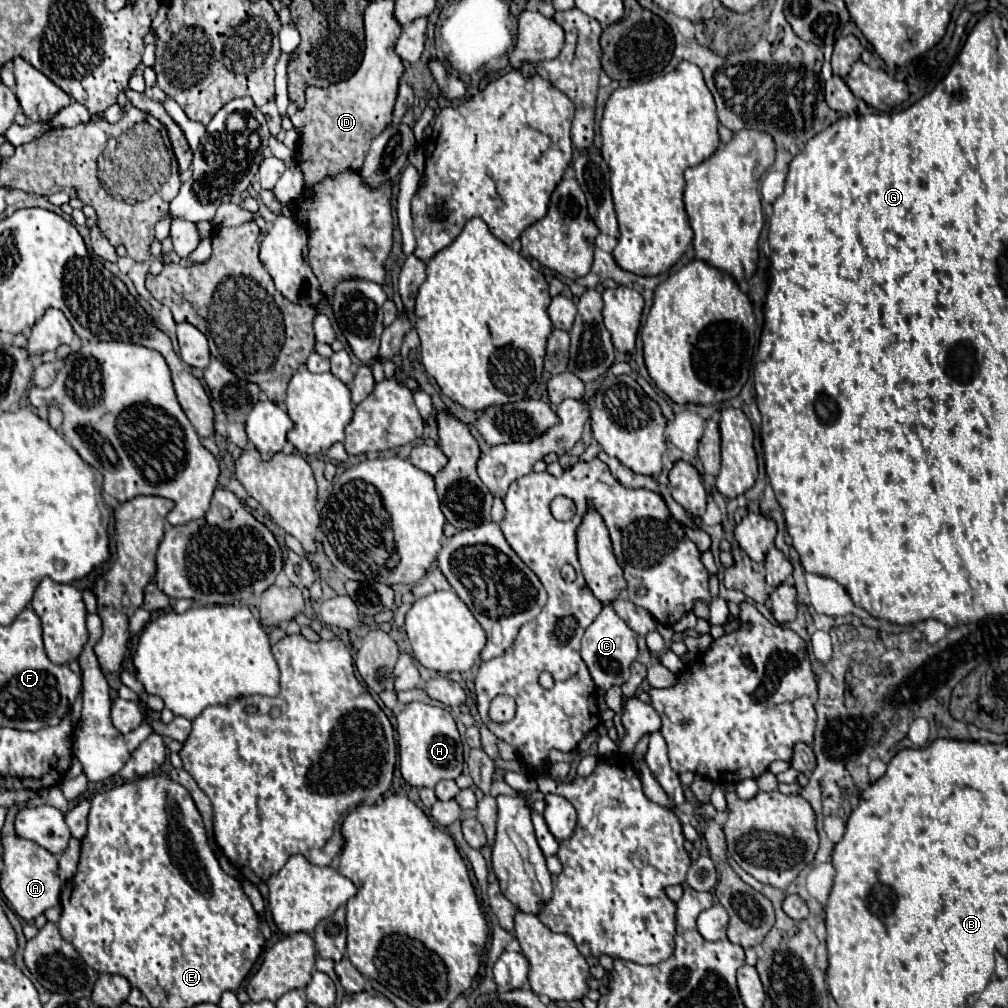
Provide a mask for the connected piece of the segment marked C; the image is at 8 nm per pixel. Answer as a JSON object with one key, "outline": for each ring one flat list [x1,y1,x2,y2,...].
{"outline":[[603,606,601,614,593,620,593,624,585,630,581,640,581,658,589,666,589,672,599,688,599,692,607,692,611,686,623,686,629,678,629,666,637,658,637,640,635,632,615,614,611,606]]}

